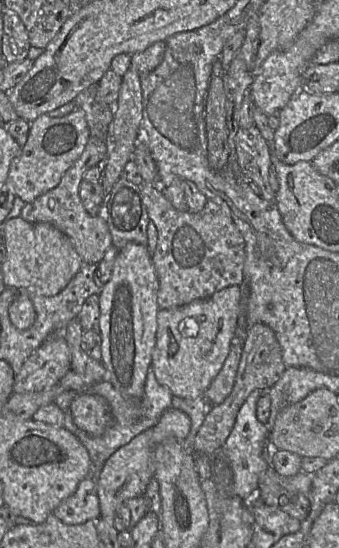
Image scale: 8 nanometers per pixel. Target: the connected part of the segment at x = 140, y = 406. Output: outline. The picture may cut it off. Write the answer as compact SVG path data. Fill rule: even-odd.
M152 365L149 367L146 382L144 387L144 393L140 400L131 399L123 396L118 390L114 388L109 380L88 386L83 393L97 394L105 398L110 405L112 412L112 421L100 436L91 436L85 431L79 429L73 421L71 413L71 403L73 399L79 394L73 390L65 390L55 399L55 404L64 413L64 428L75 435L79 441L87 449L93 468L103 469L107 460L115 453L120 447L129 443L135 436L142 433L154 426L164 411L172 407L172 394L162 384L160 384L155 376Z

